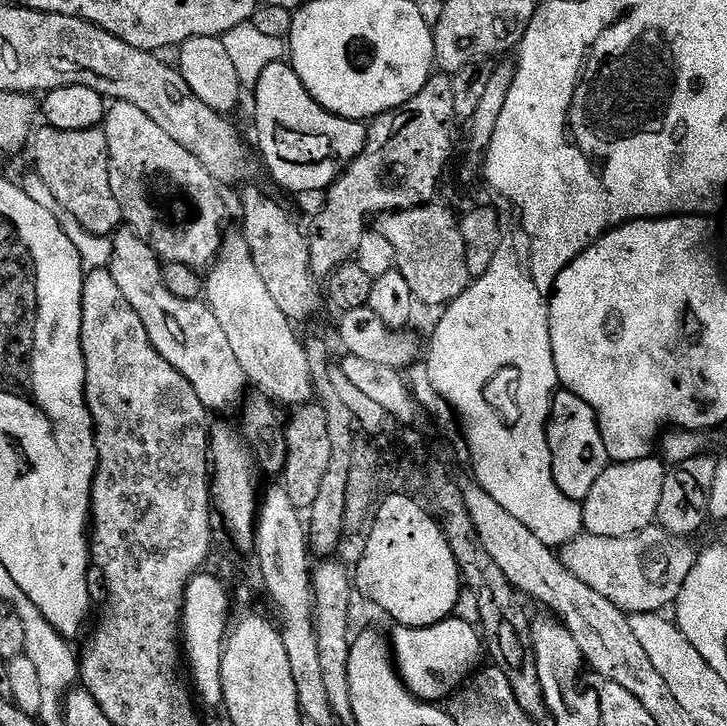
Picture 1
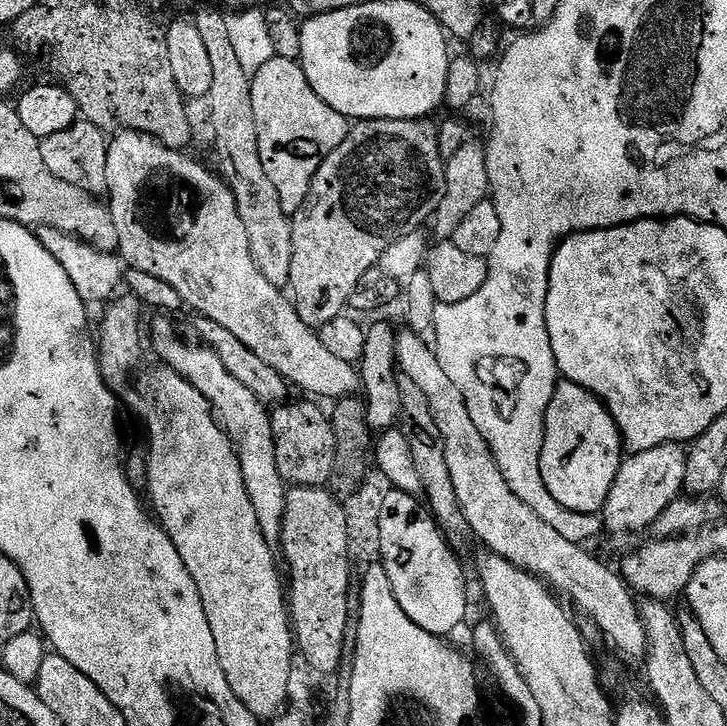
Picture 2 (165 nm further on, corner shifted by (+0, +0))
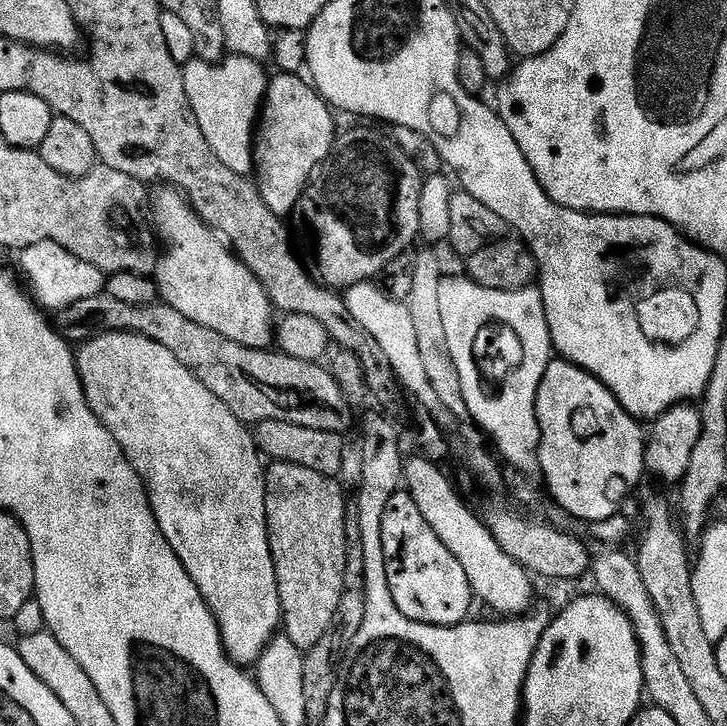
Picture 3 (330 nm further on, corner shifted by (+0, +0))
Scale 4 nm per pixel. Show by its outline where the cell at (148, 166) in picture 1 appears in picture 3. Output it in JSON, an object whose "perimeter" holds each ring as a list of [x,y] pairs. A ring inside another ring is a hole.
{"perimeter":[[[156,186],[150,192],[150,206],[154,211],[154,228],[158,240],[168,249],[159,253],[154,269],[156,291],[159,299],[170,305],[178,314],[186,314],[198,326],[206,326],[206,330],[214,330],[214,334],[222,334],[222,338],[230,338],[230,342],[238,342],[247,348],[271,349],[274,344],[274,309],[264,287],[254,278],[254,274],[240,261],[240,257],[228,247],[221,237],[212,231],[210,225],[203,220],[183,192],[171,186]]]}

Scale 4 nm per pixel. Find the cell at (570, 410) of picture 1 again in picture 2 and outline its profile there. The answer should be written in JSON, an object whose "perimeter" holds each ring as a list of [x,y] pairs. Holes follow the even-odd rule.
{"perimeter":[[[561,379],[554,390],[554,398],[550,398],[550,406],[546,410],[544,419],[540,469],[542,470],[542,482],[546,482],[546,490],[550,490],[550,494],[554,494],[554,498],[562,502],[562,506],[566,506],[566,510],[574,510],[587,516],[599,513],[604,507],[610,486],[614,486],[614,478],[620,469],[621,459],[620,431],[614,418],[608,412],[607,406],[593,392],[588,392],[574,382]]]}

